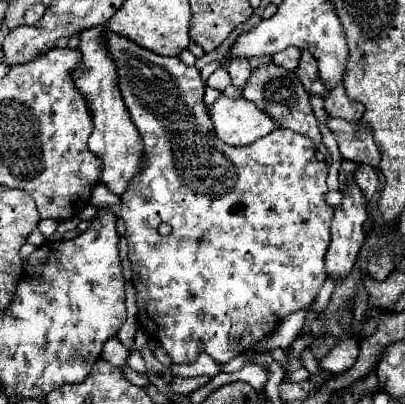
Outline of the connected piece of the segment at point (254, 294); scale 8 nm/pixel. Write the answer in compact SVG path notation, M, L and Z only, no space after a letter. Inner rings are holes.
M106 33L106 43L108 43L108 51L112 59L118 65L118 81L120 81L124 103L144 141L142 173L138 175L136 181L132 181L132 187L120 197L122 199L122 221L126 225L126 239L128 239L128 261L134 267L132 283L136 287L136 299L138 299L138 323L148 333L148 337L162 343L162 347L166 349L166 353L170 355L174 363L192 363L198 359L200 353L208 353L216 363L228 363L240 353L250 351L250 347L254 347L258 341L270 337L290 313L310 307L320 287L324 285L328 277L324 269L324 255L330 243L330 223L332 223L332 211L334 211L334 207L326 205L326 199L324 199L324 195L328 193L328 187L326 187L328 165L324 161L314 159L316 149L308 137L294 133L290 129L276 129L272 131L272 135L266 135L246 147L226 145L214 133L214 125L208 115L208 107L204 103L206 85L200 79L200 71L196 67L186 67L178 57L164 57L152 51L144 51L142 47L136 47L136 43L128 43L128 39L120 39L118 35L112 35L112 33ZM162 223L168 223L172 227L170 235L158 233L158 227Z

